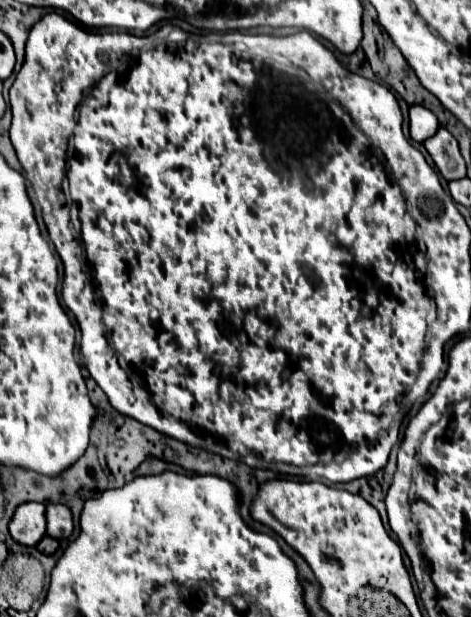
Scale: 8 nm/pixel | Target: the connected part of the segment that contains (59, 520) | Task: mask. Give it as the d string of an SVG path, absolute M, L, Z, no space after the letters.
M49 503L47 505L47 535L53 539L65 539L71 535L73 531L73 519L71 519L71 511L65 505L57 505L57 503Z

